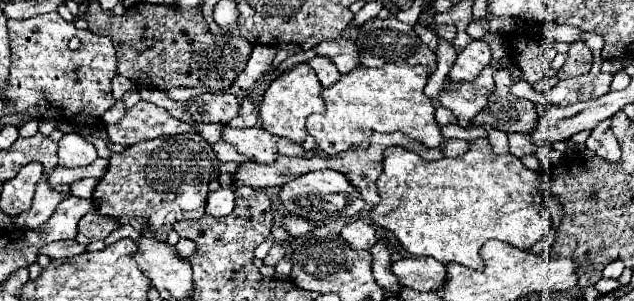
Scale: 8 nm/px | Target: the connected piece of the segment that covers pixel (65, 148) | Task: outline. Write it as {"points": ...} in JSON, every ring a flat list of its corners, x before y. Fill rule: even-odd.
{"points":[[65,134,59,140,59,164,77,168,87,166,97,158,97,150,81,134]]}

